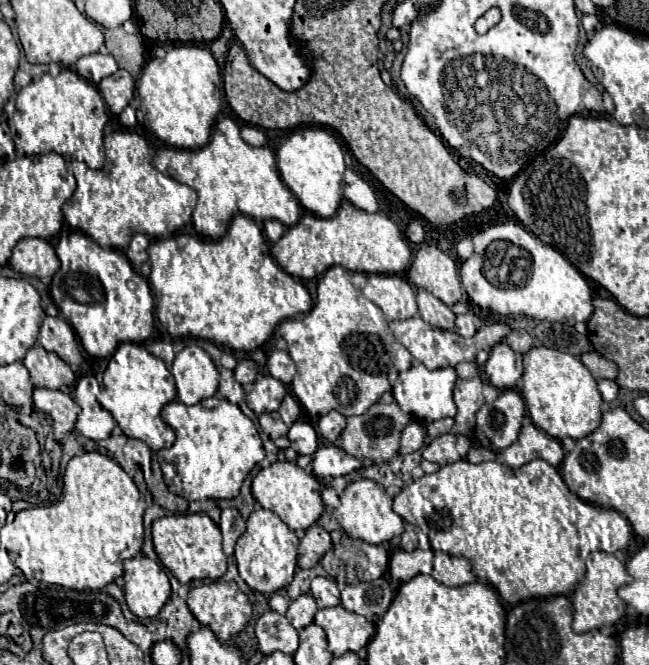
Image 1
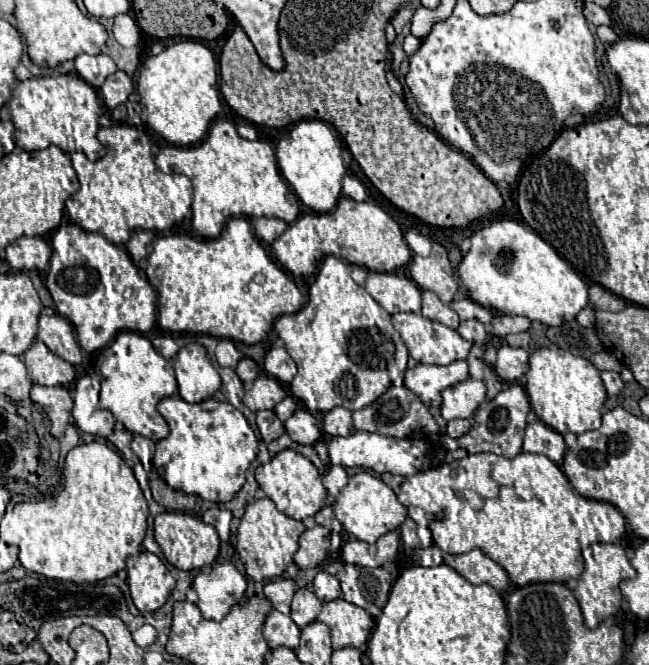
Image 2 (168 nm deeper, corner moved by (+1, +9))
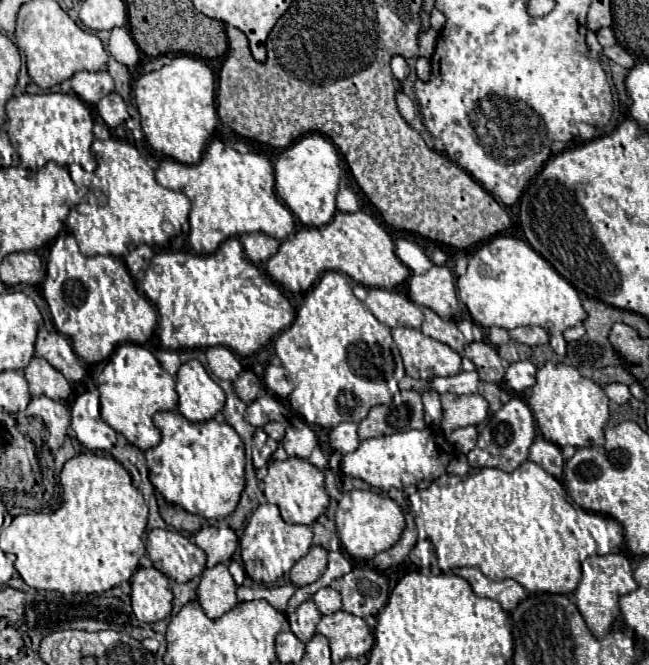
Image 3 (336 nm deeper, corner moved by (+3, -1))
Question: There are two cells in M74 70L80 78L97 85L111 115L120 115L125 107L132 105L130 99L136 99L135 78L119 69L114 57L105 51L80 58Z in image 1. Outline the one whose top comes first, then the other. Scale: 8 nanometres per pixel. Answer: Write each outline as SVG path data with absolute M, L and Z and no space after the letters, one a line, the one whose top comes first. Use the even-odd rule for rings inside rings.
M101 51L80 58L74 70L80 75L80 78L99 86L102 79L108 78L109 75L115 75L116 71L119 71L119 67L112 55Z
M123 69L102 79L97 88L107 104L108 113L114 116L120 115L125 107L132 105L130 99L136 99L135 78Z

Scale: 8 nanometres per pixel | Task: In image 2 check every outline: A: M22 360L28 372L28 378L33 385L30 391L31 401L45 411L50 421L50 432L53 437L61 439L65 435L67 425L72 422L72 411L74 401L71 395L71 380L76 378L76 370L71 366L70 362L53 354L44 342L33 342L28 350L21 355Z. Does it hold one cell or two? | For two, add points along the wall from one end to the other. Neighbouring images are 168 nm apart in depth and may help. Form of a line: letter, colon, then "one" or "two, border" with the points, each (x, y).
A: two, border (33, 384), (40, 383), (43, 385), (62, 385), (68, 387)

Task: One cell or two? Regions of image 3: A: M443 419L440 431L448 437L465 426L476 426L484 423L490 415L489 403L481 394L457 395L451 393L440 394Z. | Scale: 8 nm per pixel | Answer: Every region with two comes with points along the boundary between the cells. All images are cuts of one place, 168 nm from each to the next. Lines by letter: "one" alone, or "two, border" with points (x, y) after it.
A: one

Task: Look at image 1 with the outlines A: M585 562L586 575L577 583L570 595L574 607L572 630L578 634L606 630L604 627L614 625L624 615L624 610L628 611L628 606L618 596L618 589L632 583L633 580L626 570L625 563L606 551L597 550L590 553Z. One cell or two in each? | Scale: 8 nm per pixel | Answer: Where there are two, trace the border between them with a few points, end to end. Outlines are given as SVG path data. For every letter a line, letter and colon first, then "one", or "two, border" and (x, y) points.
A: one

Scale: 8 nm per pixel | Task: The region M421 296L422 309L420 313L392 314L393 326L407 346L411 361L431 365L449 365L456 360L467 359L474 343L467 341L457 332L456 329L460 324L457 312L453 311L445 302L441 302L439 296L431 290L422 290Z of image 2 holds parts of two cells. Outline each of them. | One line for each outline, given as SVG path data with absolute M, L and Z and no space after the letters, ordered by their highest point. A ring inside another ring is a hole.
M422 290L422 313L424 318L445 324L449 328L457 329L460 324L460 318L457 312L453 311L451 307L445 302L439 300L439 296L431 290Z
M399 312L392 315L393 326L407 346L411 361L431 365L449 365L456 360L467 359L473 348L474 343L463 338L456 329L424 318L422 313Z

